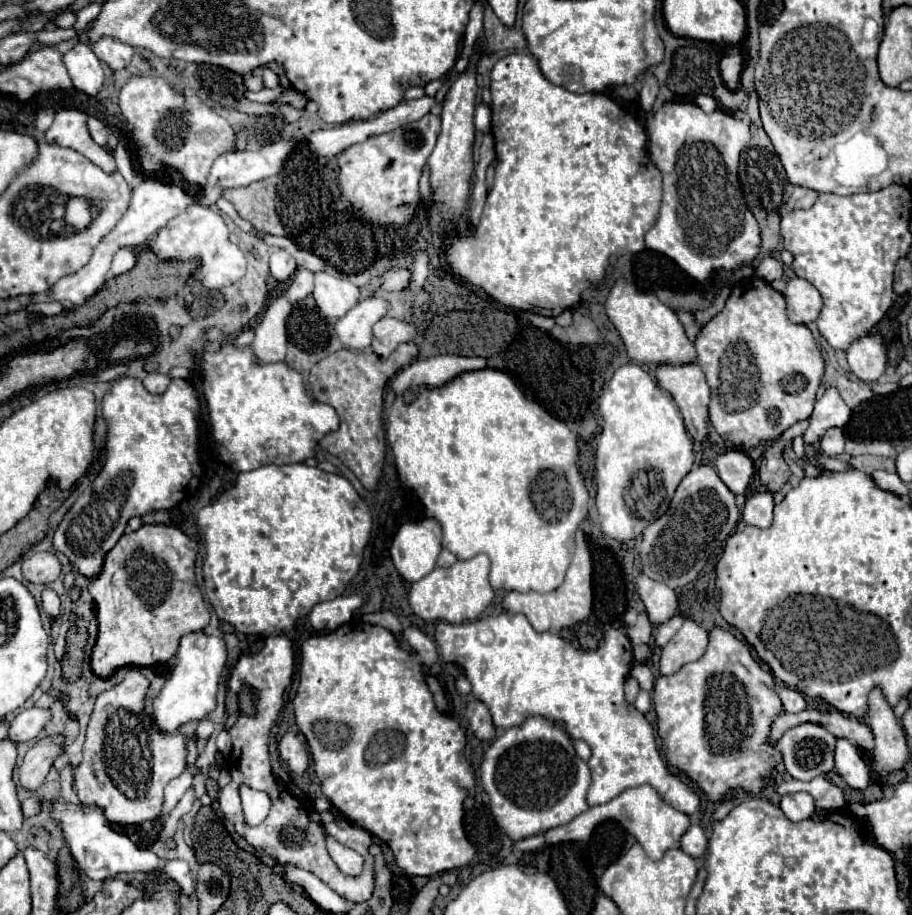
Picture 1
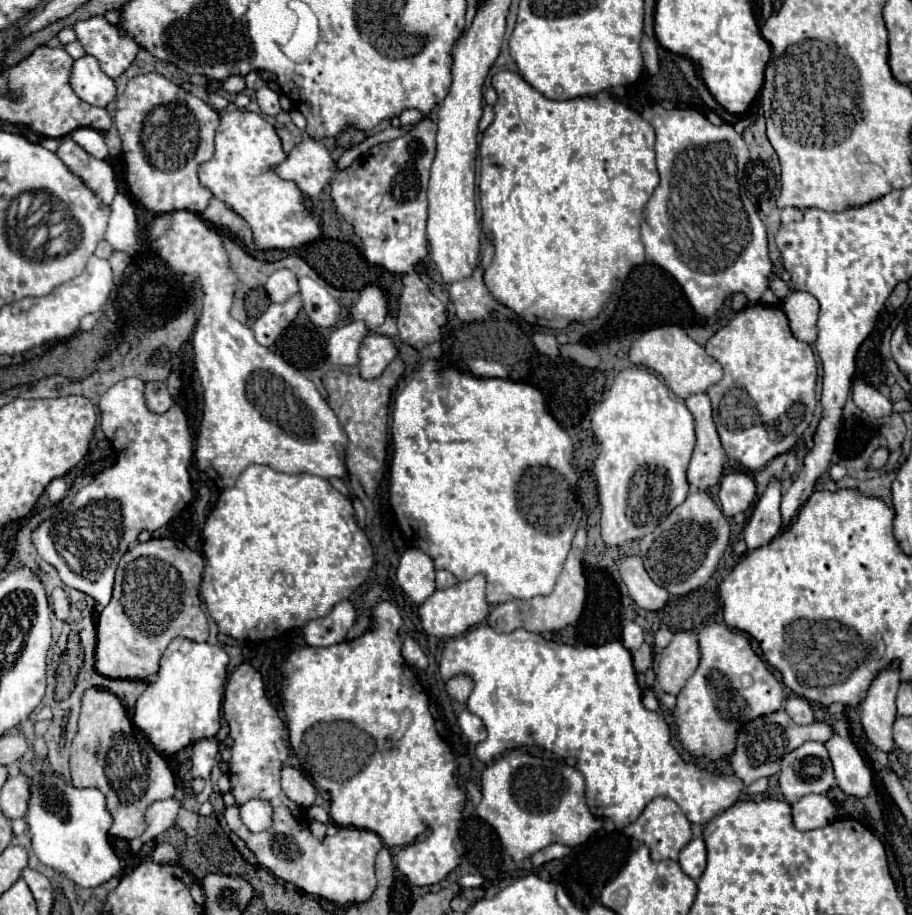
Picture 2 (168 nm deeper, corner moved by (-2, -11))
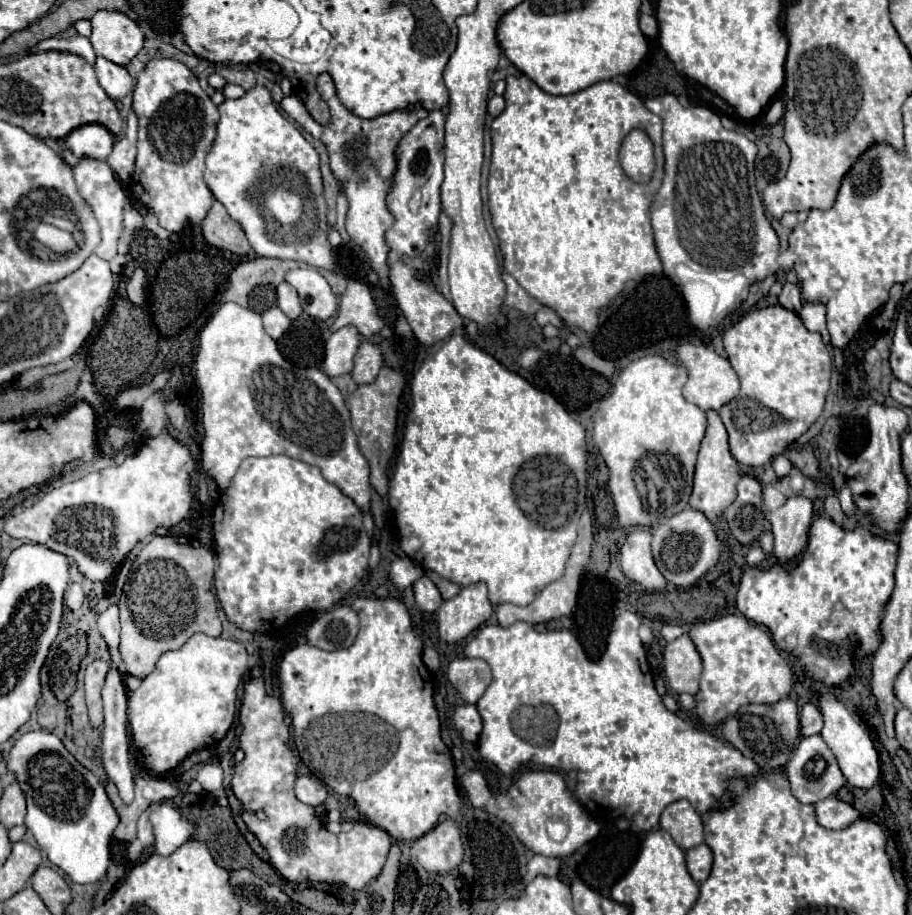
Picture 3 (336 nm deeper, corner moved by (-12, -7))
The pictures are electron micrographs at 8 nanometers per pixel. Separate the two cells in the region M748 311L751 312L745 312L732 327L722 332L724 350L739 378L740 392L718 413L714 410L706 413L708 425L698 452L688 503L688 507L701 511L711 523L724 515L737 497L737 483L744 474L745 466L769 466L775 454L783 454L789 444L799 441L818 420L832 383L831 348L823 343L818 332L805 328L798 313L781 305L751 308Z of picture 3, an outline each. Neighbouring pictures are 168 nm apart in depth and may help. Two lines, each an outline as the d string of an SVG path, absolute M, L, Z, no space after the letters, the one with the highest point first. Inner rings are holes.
M781 305L748 311L751 312L745 312L732 327L722 332L724 350L739 378L740 392L718 412L727 430L731 455L743 469L745 466L769 466L775 454L783 454L789 444L799 441L809 430L822 413L833 369L831 348L823 343L818 332L805 328L798 313Z
M711 410L706 413L706 418L708 425L696 460L688 507L701 511L713 523L717 518L724 515L725 510L729 508L731 503L734 502L734 498L737 497L737 483L744 474L744 470L731 455L727 430L725 430L719 414Z

